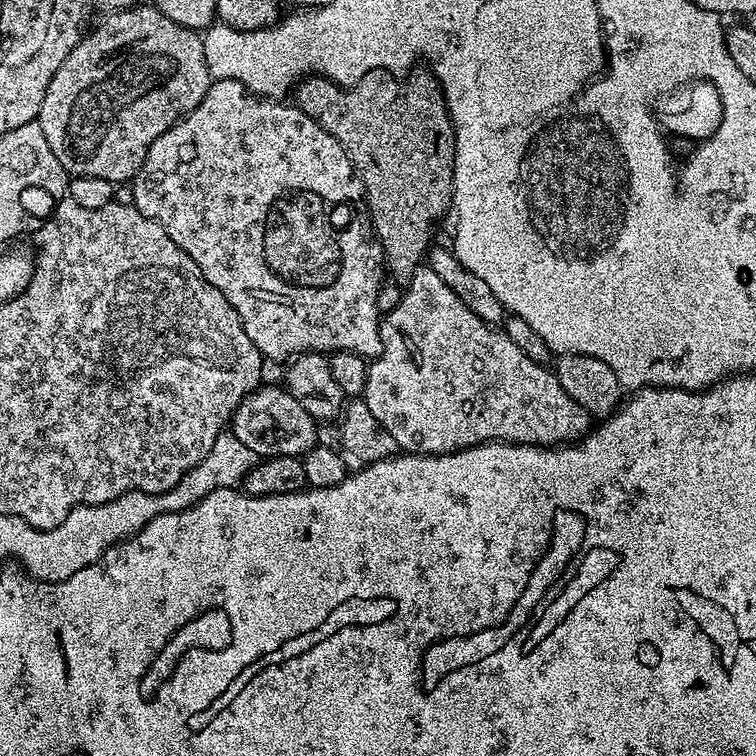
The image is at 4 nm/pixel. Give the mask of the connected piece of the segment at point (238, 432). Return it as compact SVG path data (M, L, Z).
M261 386L247 396L236 407L236 413L230 421L232 435L242 442L257 458L270 456L298 456L317 447L317 421L306 414L300 402L280 386Z

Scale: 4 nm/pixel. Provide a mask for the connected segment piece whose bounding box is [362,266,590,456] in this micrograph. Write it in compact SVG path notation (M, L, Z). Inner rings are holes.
M427 266L416 269L416 273L408 279L406 287L401 294L401 301L394 310L383 314L380 322L380 337L382 338L382 350L369 363L368 373L366 374L366 386L362 393L362 399L366 406L370 406L370 414L386 426L386 430L394 438L397 449L401 453L413 456L440 456L444 452L461 452L463 448L473 448L479 444L490 444L493 442L503 442L505 444L535 444L537 448L550 448L553 446L563 446L573 443L588 435L590 431L590 417L566 390L562 390L562 382L558 382L555 371L551 367L534 362L510 342L510 338L499 327L486 323L474 310L466 310L462 306L462 298L434 274Z

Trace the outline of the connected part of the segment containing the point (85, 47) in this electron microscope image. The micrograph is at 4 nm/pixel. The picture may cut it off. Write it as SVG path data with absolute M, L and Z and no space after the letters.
M133 6L127 10L112 10L107 15L108 17L92 33L89 31L76 43L74 50L70 50L66 62L62 62L54 78L50 78L50 86L46 86L46 98L42 98L42 110L38 123L42 126L42 134L46 134L46 142L50 142L50 150L54 150L54 158L62 162L69 177L85 176L88 180L105 180L108 184L120 184L123 180L124 183L131 182L138 174L142 162L146 162L150 146L155 140L162 134L166 134L166 130L170 130L179 120L191 114L198 106L198 102L206 98L206 90L212 85L213 78L206 66L204 38L199 31L174 22L166 14L160 13L158 9L151 6L144 6L144 8Z

